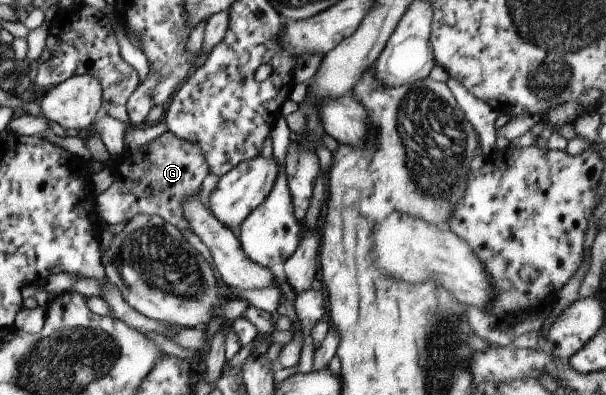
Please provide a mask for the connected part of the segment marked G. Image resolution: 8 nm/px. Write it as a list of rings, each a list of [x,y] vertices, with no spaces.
[[[169,131],[140,150],[123,150],[106,166],[112,183],[95,198],[97,216],[107,228],[117,229],[134,216],[157,215],[178,231],[189,228],[183,205],[198,193],[203,178],[209,174],[205,157],[197,143],[174,136]]]

